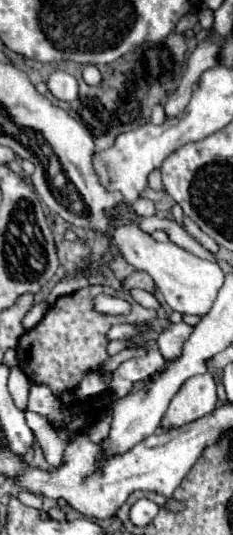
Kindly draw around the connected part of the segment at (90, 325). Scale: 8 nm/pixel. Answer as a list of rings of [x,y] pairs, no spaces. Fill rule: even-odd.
[[[134,271],[132,275],[128,275],[122,281],[120,291],[116,291],[112,287],[106,287],[106,285],[90,285],[90,287],[80,289],[72,295],[60,297],[48,309],[44,319],[34,329],[26,331],[20,337],[18,347],[16,347],[16,359],[18,359],[18,367],[22,369],[22,373],[36,385],[48,385],[58,399],[66,391],[74,391],[90,371],[94,371],[98,365],[102,365],[110,357],[108,351],[106,351],[106,347],[108,347],[106,333],[110,331],[112,325],[128,323],[128,321],[154,321],[158,317],[158,313],[154,309],[144,309],[140,303],[134,301],[134,297],[130,295],[132,289],[144,289],[148,293],[154,293],[152,277],[144,271]],[[100,293],[126,299],[132,305],[130,315],[108,317],[108,315],[94,313],[92,311],[92,299]]]

